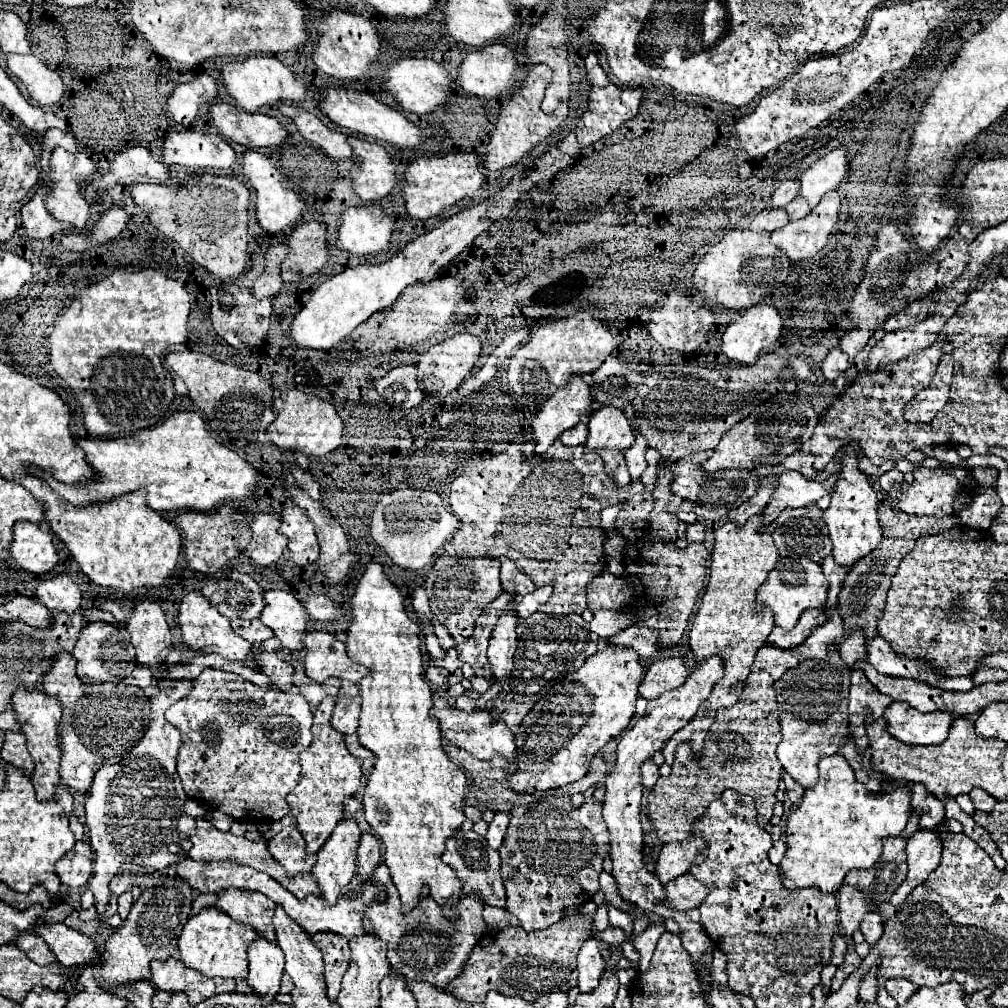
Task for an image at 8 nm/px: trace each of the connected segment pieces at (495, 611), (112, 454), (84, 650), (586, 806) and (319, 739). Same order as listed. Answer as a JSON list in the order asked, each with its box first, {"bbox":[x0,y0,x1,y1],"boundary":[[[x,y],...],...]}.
[{"bbox":[456,593,514,679],"boundary":[[[502,593],[496,601],[492,601],[484,613],[480,615],[480,619],[476,621],[476,627],[474,627],[474,633],[468,641],[464,643],[458,643],[456,645],[456,651],[458,651],[458,659],[472,665],[476,677],[484,677],[484,679],[490,679],[492,677],[492,671],[490,671],[490,665],[488,665],[488,659],[486,659],[486,647],[488,647],[488,639],[490,639],[490,633],[498,621],[498,617],[502,615],[504,607],[508,601],[512,601],[514,597],[508,595],[508,593]]]},{"bbox":[50,411,260,511],"boundary":[[[176,411],[166,421],[142,429],[132,437],[80,439],[76,445],[84,451],[86,461],[94,471],[94,481],[88,485],[62,485],[50,479],[52,489],[76,507],[114,501],[144,487],[146,505],[154,511],[212,511],[224,501],[250,497],[260,481],[260,473],[252,469],[252,465],[236,451],[210,437],[204,419],[194,411]]]},{"bbox":[72,623,136,683],"boundary":[[[90,623],[82,629],[78,643],[74,645],[72,655],[76,657],[76,673],[82,681],[112,681],[118,683],[128,677],[136,667],[136,653],[132,643],[128,641],[128,631],[124,627],[116,627],[110,623]]]},{"bbox":[498,795,608,931],"boundary":[[[560,795],[540,797],[530,805],[520,805],[510,811],[510,825],[498,851],[500,871],[508,895],[506,909],[518,917],[524,931],[546,929],[562,917],[566,907],[580,907],[592,901],[592,897],[600,891],[598,875],[602,873],[602,861],[608,855],[608,829],[602,819],[602,801],[590,797],[580,807],[574,807],[568,795]]]},{"bbox":[286,697,362,855],"boundary":[[[326,697],[314,713],[312,725],[312,743],[308,749],[300,753],[302,777],[294,791],[286,797],[290,815],[296,819],[296,829],[302,833],[306,841],[306,853],[316,855],[318,849],[332,835],[334,825],[344,817],[344,801],[354,795],[360,787],[362,777],[362,761],[352,757],[344,745],[344,735],[332,729],[330,715],[334,709],[334,697]]]}]

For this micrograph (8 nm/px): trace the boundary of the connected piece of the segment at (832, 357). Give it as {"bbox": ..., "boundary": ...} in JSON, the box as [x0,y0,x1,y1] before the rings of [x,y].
{"bbox":[822,347,848,381],"boundary":[[[838,347],[828,353],[828,357],[822,363],[822,373],[828,381],[834,381],[838,375],[842,375],[848,369],[848,355],[842,353]]]}

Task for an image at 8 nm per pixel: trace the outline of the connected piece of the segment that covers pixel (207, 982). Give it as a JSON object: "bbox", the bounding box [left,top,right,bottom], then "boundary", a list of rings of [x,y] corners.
{"bbox":[150,957,236,1005],"boundary":[[[168,957],[166,961],[152,961],[150,965],[150,983],[162,991],[186,993],[190,1005],[198,1005],[200,1001],[228,993],[236,989],[234,979],[220,979],[220,977],[206,977],[188,969],[180,959]]]}

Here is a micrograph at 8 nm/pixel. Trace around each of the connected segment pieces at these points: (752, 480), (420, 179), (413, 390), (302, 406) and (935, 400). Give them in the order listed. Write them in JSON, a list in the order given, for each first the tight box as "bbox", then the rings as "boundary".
[{"bbox":[660,461,760,521],"boundary":[[[662,461],[660,467],[668,467],[674,473],[672,493],[676,493],[684,499],[692,499],[698,505],[698,509],[696,509],[698,519],[704,519],[704,521],[724,519],[732,507],[742,505],[744,501],[754,497],[756,489],[760,487],[760,475],[756,475],[754,471],[748,471],[748,469],[744,469],[744,471],[742,469],[730,469],[730,471],[708,473],[690,461],[678,461],[678,463],[664,463]]]},{"bbox":[402,153,484,219],"boundary":[[[448,153],[448,155],[418,155],[406,167],[406,179],[402,179],[402,197],[408,217],[430,219],[444,207],[472,195],[484,185],[480,159],[476,153]]]},{"bbox":[376,365,426,409],"boundary":[[[398,365],[376,383],[376,391],[388,405],[392,405],[392,399],[396,405],[403,406],[405,409],[416,407],[426,393],[418,385],[418,369],[416,365]]]},{"bbox":[266,391,346,458],"boundary":[[[282,391],[280,397],[274,399],[274,409],[276,409],[276,419],[268,425],[266,435],[280,449],[302,451],[306,455],[320,458],[340,445],[342,429],[346,427],[332,403],[316,395],[306,395],[302,391]]]},{"bbox":[904,355,952,423],"boundary":[[[942,355],[936,375],[926,389],[922,389],[904,409],[904,419],[910,423],[928,423],[946,405],[952,381],[952,355]]]}]

